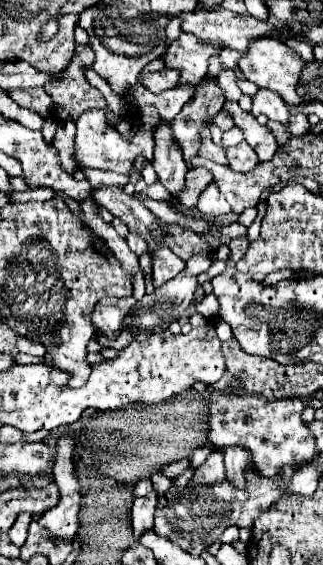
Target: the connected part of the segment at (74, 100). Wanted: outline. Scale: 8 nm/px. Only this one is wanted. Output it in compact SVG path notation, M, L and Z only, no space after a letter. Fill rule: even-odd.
M91 46L75 48L75 54L69 66L63 72L59 72L51 84L45 86L47 94L53 98L53 104L55 104L53 116L59 122L67 122L67 120L75 122L85 110L91 110L91 108L103 108L111 126L115 126L123 118L123 116L111 114L105 106L101 92L87 82L83 74L83 66L91 66L93 60L95 60L95 54Z

